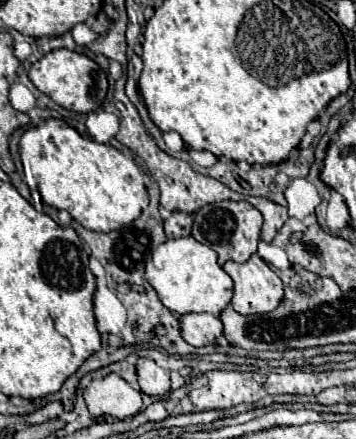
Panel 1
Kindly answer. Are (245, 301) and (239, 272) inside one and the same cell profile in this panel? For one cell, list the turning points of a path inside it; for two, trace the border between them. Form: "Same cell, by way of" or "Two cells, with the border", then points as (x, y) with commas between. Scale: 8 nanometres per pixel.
Same cell, by way of (246, 285)

